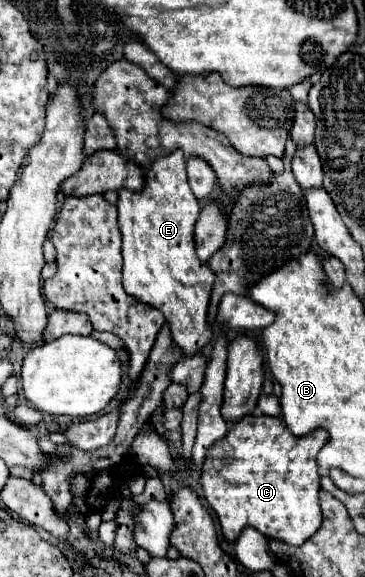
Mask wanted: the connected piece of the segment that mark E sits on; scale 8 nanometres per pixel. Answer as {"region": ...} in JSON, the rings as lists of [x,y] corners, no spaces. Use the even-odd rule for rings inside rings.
{"region":[[[180,149],[156,157],[152,161],[150,169],[146,171],[146,185],[142,191],[120,191],[118,223],[122,231],[124,289],[128,295],[136,297],[138,301],[162,311],[164,319],[170,325],[174,345],[182,349],[182,353],[188,357],[202,351],[212,339],[212,325],[208,323],[206,315],[208,315],[212,283],[216,277],[214,273],[210,273],[210,267],[198,259],[194,249],[194,223],[198,215],[200,215],[200,201],[194,197],[194,193],[188,187],[186,159]]]}

